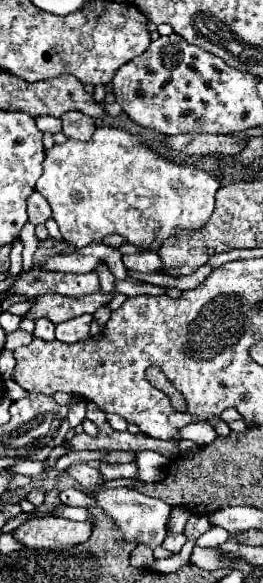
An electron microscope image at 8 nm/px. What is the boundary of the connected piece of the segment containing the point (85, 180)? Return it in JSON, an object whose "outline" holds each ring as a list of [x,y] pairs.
{"outline":[[[98,127],[86,143],[68,139],[62,145],[50,147],[46,151],[42,171],[42,177],[36,181],[36,191],[40,191],[50,203],[52,217],[64,239],[76,247],[84,247],[102,241],[106,235],[118,233],[128,243],[156,253],[160,245],[176,233],[176,229],[196,231],[210,219],[214,211],[214,195],[220,187],[210,173],[190,165],[176,165],[146,147],[140,135],[132,135],[116,127]]]}

